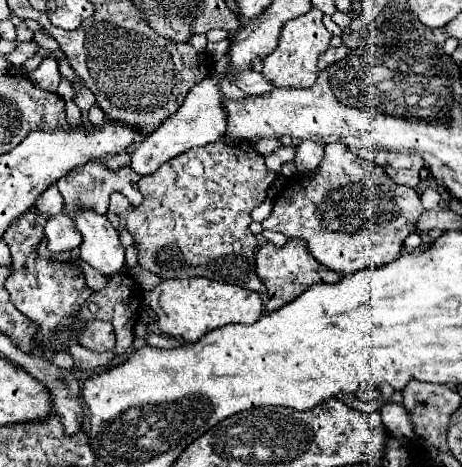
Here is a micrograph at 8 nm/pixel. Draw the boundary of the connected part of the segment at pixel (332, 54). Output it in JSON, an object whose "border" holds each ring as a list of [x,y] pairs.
{"border":[[[342,45],[342,47],[338,47],[338,49],[334,49],[334,47],[330,47],[330,49],[326,49],[322,55],[320,55],[320,59],[318,59],[318,69],[320,71],[324,71],[326,67],[330,67],[332,63],[336,63],[336,61],[340,61],[342,57],[346,57],[346,53],[348,53],[348,49]]]}

